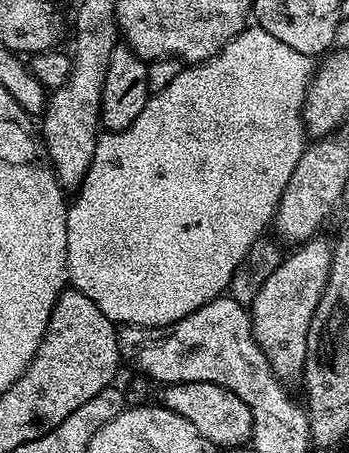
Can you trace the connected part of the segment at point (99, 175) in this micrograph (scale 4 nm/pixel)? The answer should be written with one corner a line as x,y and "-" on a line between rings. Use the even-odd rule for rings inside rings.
255,24
249,25
241,30
238,36
230,39
216,53
215,56
209,58
206,62
198,62
195,64
185,65
179,72
178,76
174,76
174,80
170,80
170,84
166,84
166,88
155,91
149,97
146,108
142,108
142,112
138,112
138,120
134,120
134,124
130,124
130,128
125,130
114,130
104,132
96,139
96,147
94,148
94,160
90,160
90,168
86,172
86,176
82,180
82,184
75,191
74,197
71,199
68,208
68,219
66,220
66,260
68,261
68,282
75,289
80,290
86,296
90,296
90,300
94,300
94,304
98,304
98,308
102,308
104,315
114,323
121,327
125,326
169,326
178,320
182,320
186,316
190,316
190,312
194,312
198,308
202,308
206,304
210,304
215,298
221,297
227,291
230,280
234,276
234,268
238,268
238,264
242,264
242,260
246,256
246,252
250,252
250,244
254,244
265,233
264,230
273,225
276,209
282,200
282,194
286,192
286,184
290,184
290,176
294,173
294,168
298,168
298,162
302,160
302,152
306,145
306,127
304,125
304,98
308,94
308,85
312,82
314,73
313,59
302,56
302,52
294,52
294,48
289,48
287,44
282,44
282,40
277,40
275,36
270,36
270,32
266,32
260,26

